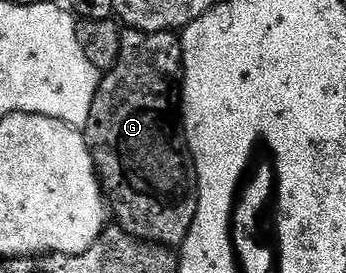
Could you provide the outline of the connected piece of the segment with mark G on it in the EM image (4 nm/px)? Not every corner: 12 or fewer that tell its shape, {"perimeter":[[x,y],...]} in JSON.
{"perimeter":[[124,29],[81,130],[121,229],[199,207],[178,33]]}

